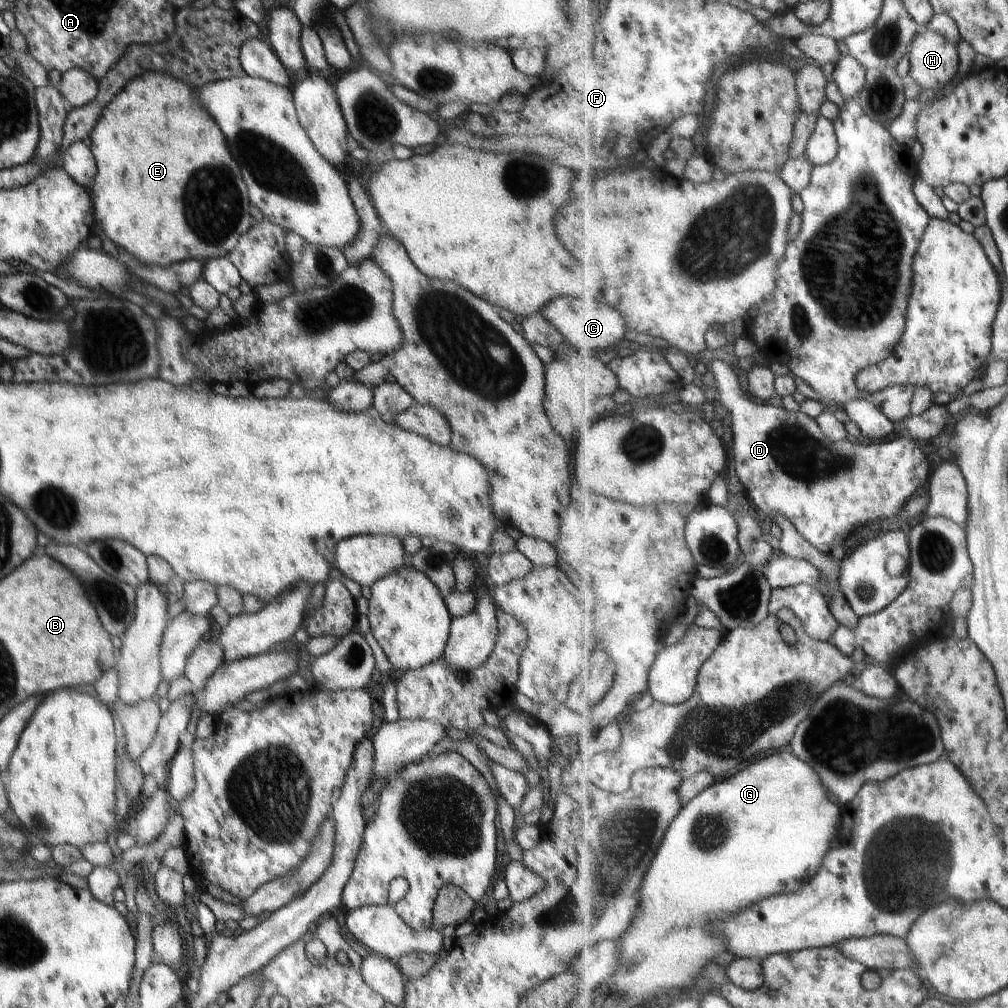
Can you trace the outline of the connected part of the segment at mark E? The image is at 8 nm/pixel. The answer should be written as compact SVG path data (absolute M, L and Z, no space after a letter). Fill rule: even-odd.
M146 71L140 76L135 76L104 107L101 117L89 136L90 142L92 142L90 150L94 155L97 166L97 173L89 190L90 194L94 195L94 226L101 226L106 237L116 246L122 246L122 248L128 250L128 254L138 259L143 265L165 267L187 259L205 260L224 257L235 249L239 238L254 225L255 221L253 216L250 215L250 206L252 204L238 163L232 154L230 154L228 143L222 131L218 128L210 114L207 113L207 110L203 107L203 104L199 101L197 94L189 83L177 79L170 73L160 71Z

